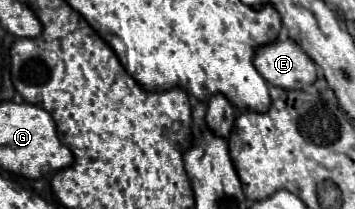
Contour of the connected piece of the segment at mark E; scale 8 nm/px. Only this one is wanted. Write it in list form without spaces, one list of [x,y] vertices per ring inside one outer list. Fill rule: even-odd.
[[[278,40],[258,48],[254,66],[268,84],[284,90],[302,88],[316,82],[314,62],[292,40]]]

